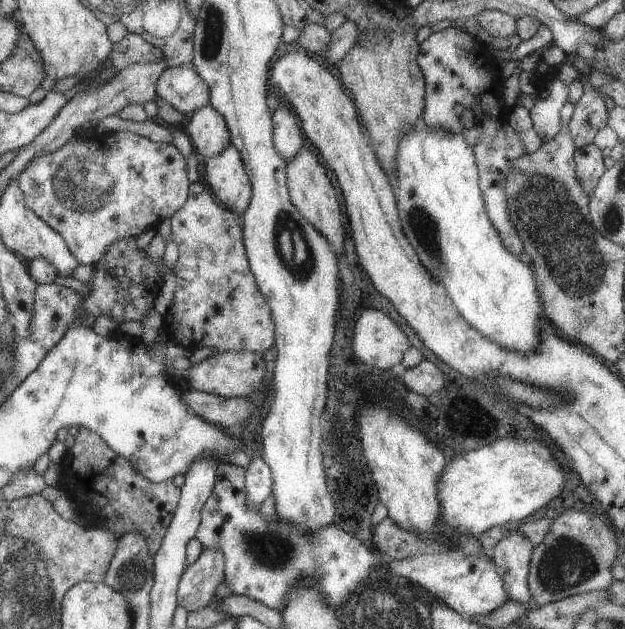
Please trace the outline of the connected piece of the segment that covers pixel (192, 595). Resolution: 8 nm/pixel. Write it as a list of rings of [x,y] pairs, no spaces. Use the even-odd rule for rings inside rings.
[[[203,547],[197,559],[181,573],[176,590],[176,602],[187,613],[200,609],[215,598],[215,590],[221,583],[225,583],[223,552]]]

